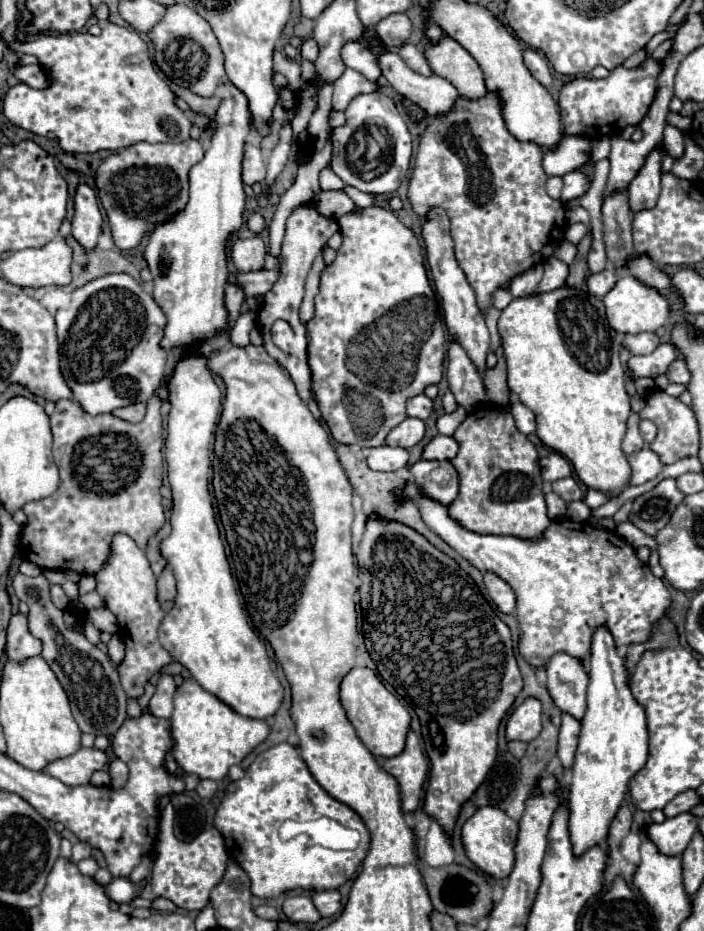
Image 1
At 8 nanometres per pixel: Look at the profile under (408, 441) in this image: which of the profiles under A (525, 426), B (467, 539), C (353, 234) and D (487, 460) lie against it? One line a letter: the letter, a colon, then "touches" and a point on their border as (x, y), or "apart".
A: apart
B: apart
C: touches (393, 428)
D: apart

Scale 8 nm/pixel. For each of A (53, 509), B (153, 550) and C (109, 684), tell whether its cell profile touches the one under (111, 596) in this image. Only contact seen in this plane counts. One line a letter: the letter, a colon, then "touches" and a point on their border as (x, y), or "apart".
A: touches (111, 544)
B: touches (150, 563)
C: touches (120, 681)

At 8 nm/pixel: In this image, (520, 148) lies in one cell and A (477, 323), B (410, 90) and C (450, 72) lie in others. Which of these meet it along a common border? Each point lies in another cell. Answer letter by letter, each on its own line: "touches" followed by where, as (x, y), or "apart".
A: touches (454, 253)
B: touches (446, 113)
C: touches (474, 99)

